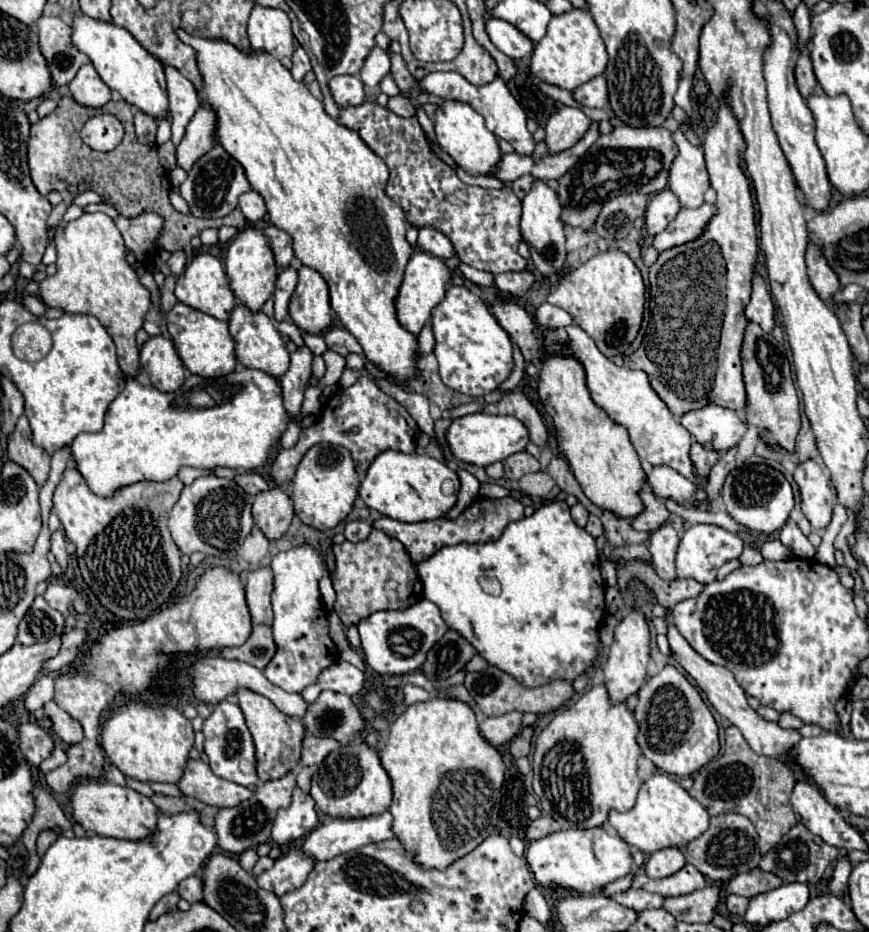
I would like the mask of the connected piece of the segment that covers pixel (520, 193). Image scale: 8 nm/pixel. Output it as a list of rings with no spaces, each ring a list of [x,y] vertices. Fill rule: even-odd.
[[[525,174],[525,176],[517,178],[517,180],[513,182],[513,192],[515,192],[515,196],[517,196],[519,200],[525,198],[525,194],[531,190],[531,186],[533,186],[535,180],[537,180],[537,178],[533,178],[533,174]]]

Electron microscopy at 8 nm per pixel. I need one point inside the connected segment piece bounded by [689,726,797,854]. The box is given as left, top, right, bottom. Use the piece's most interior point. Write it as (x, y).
(740, 780)

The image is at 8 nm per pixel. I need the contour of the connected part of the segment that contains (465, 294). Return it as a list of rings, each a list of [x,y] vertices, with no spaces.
[[[449,286],[445,298],[433,308],[431,328],[435,334],[435,350],[441,380],[467,396],[485,396],[499,388],[515,368],[513,346],[507,332],[497,324],[487,304],[465,286]]]

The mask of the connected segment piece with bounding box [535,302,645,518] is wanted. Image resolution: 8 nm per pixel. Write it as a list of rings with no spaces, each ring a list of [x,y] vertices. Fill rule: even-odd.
[[[543,302],[535,320],[541,328],[555,326],[557,330],[545,332],[545,350],[549,356],[543,360],[539,398],[543,404],[545,416],[553,420],[553,432],[559,444],[561,454],[567,458],[575,480],[581,484],[583,494],[601,510],[615,514],[617,518],[633,518],[633,514],[641,514],[641,498],[637,498],[637,490],[645,486],[645,472],[641,468],[639,456],[629,442],[627,430],[615,424],[589,396],[585,384],[585,372],[581,364],[573,358],[559,356],[557,352],[567,342],[565,326],[573,322],[573,318],[559,306]]]

